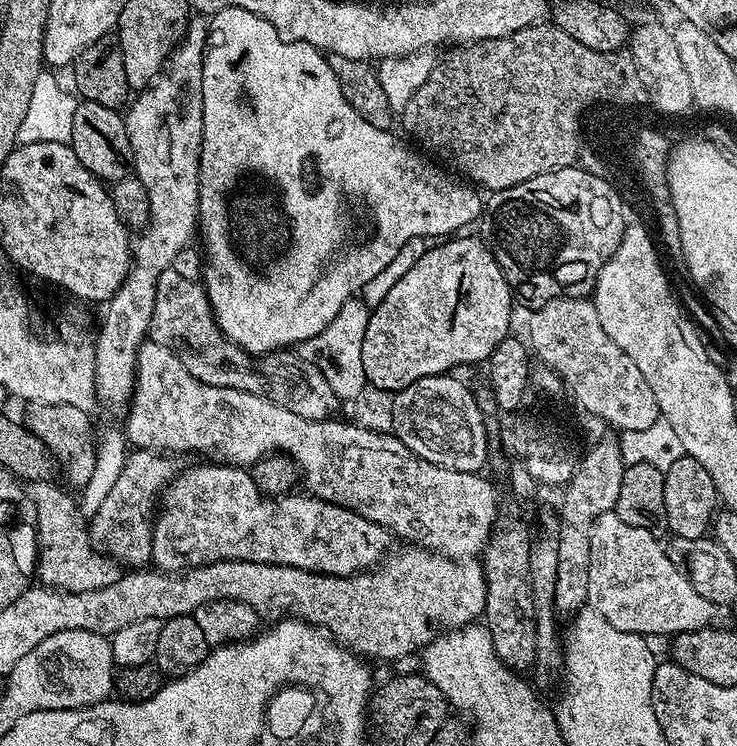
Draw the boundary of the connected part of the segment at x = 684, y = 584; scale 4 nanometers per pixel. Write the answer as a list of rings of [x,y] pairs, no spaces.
[[[615,511],[607,512],[592,523],[592,565],[590,566],[590,608],[598,613],[610,626],[618,630],[639,632],[647,638],[650,635],[662,635],[671,638],[678,632],[689,632],[715,625],[718,605],[702,598],[682,571],[669,556],[669,549],[659,544],[657,533],[642,526],[630,526],[622,522]]]

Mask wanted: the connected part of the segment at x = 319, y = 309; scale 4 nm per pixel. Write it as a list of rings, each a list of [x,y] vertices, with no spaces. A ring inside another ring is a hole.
[[[223,8],[211,13],[208,47],[204,50],[202,62],[202,102],[204,141],[200,147],[198,228],[202,236],[204,232],[204,252],[208,255],[208,266],[204,270],[204,276],[202,275],[202,283],[208,300],[212,303],[212,314],[217,327],[231,343],[233,340],[234,343],[241,344],[248,352],[267,354],[313,339],[334,322],[335,316],[347,300],[353,299],[370,278],[374,278],[390,265],[404,242],[419,236],[448,238],[461,231],[460,224],[456,221],[460,216],[460,188],[451,180],[453,177],[435,163],[427,164],[423,160],[425,157],[415,147],[407,148],[398,137],[391,136],[391,131],[370,126],[366,118],[359,116],[354,106],[350,106],[350,102],[344,97],[340,78],[332,69],[325,53],[306,42],[282,39],[278,30],[274,30],[274,26],[266,22],[266,18],[250,14],[250,10]]]

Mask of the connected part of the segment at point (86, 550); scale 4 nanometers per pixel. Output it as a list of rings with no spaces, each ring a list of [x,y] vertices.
[[[51,480],[38,481],[30,488],[30,495],[36,502],[39,583],[62,592],[89,592],[118,582],[121,565],[93,544],[85,521],[78,515],[73,493],[63,492],[57,484]]]

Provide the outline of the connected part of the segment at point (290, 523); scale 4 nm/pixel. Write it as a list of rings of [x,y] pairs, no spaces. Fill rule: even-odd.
[[[204,463],[208,464],[188,468],[185,472],[183,469],[162,493],[152,525],[152,564],[159,571],[179,574],[203,564],[249,560],[259,564],[294,566],[325,576],[354,576],[357,572],[375,568],[389,551],[389,529],[362,518],[341,504],[331,504],[311,494],[263,496],[247,467]]]

